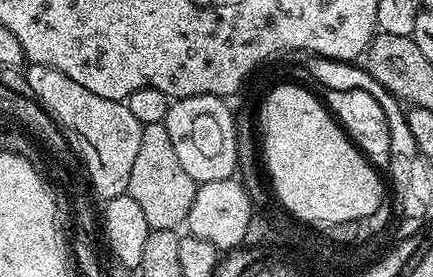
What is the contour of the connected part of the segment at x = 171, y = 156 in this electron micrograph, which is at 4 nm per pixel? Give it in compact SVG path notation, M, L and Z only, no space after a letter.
M166 123L144 124L141 150L137 150L137 159L133 161L127 195L133 198L133 202L137 202L137 206L141 206L145 222L149 222L151 229L178 229L187 219L189 206L193 206L196 187L195 180L189 178L181 162L177 162L177 154L173 150L173 141L169 139Z

